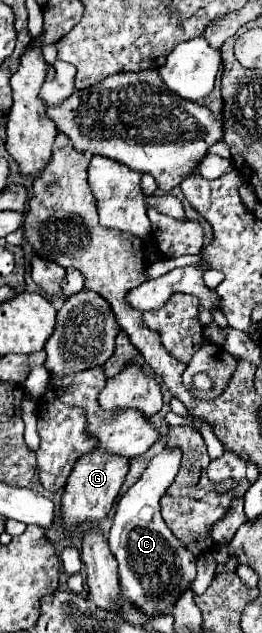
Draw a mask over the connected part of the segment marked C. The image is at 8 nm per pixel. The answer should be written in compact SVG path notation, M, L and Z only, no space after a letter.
M163 449L155 455L141 479L121 497L113 517L113 527L109 531L109 549L119 563L119 585L123 595L147 617L169 615L171 607L175 607L177 599L195 579L195 555L189 553L177 537L173 537L171 529L167 529L159 505L161 495L177 475L179 463L179 449Z

